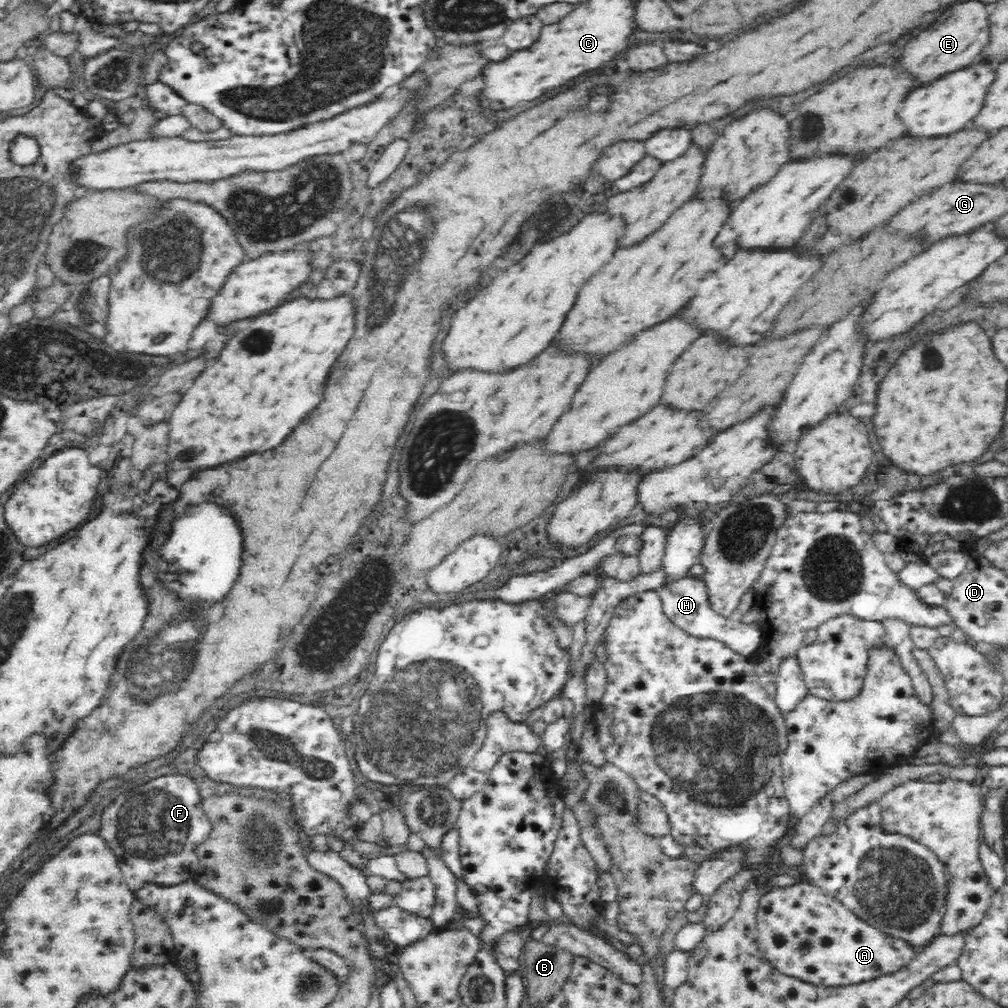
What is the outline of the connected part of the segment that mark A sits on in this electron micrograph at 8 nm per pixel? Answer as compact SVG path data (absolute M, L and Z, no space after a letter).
M811 882L765 887L758 904L757 929L759 949L770 965L782 974L815 985L839 987L872 980L896 972L915 956L914 948L907 940L868 924L843 901L826 895L823 888Z

